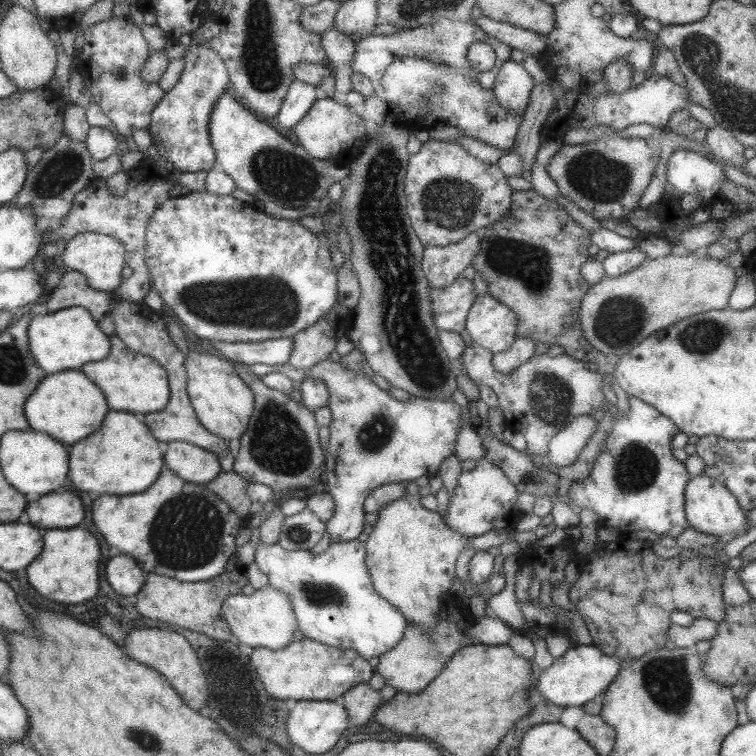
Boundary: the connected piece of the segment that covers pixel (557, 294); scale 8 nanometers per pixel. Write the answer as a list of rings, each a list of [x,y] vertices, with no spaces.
[[[532,188],[526,191],[512,192],[509,215],[491,225],[481,241],[475,258],[471,259],[474,272],[481,274],[487,283],[487,295],[503,303],[515,312],[515,338],[529,337],[536,343],[547,342],[548,346],[559,344],[563,347],[563,354],[575,360],[599,364],[601,372],[613,374],[619,356],[603,354],[595,350],[583,338],[582,328],[578,319],[579,308],[583,296],[588,292],[590,284],[583,280],[579,268],[590,258],[587,247],[590,245],[589,231],[583,229],[572,217],[567,215],[562,205],[553,198],[544,198]]]

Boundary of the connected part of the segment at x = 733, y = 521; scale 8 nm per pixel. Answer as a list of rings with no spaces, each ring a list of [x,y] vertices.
[[[701,473],[690,477],[684,489],[684,508],[688,527],[723,540],[743,535],[748,530],[744,511],[738,506],[734,494],[728,492],[721,482]]]

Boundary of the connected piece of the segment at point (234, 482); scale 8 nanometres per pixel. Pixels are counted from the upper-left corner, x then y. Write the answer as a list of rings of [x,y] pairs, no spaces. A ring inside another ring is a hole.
[[[231,470],[219,472],[211,482],[207,482],[203,486],[223,500],[236,516],[243,518],[249,512],[251,503],[245,495],[247,482],[248,480]]]

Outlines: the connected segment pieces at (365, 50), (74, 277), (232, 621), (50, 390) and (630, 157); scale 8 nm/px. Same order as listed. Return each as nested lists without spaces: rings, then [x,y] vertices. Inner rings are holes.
[[[439,18],[438,20],[433,20],[430,24],[421,24],[421,26],[417,26],[416,28],[399,29],[394,34],[381,34],[378,36],[370,34],[357,37],[355,41],[356,46],[351,60],[351,70],[359,72],[362,76],[367,76],[373,83],[380,82],[387,65],[392,64],[396,59],[414,57],[455,68],[455,72],[466,75],[480,88],[490,90],[495,83],[500,66],[510,59],[512,51],[509,46],[483,33],[475,24],[460,22],[459,20],[448,20],[447,18]],[[478,42],[491,45],[491,49],[493,49],[496,55],[494,65],[487,72],[475,72],[466,60],[466,51],[469,46]]]
[[[67,270],[51,291],[47,300],[47,310],[53,312],[62,308],[80,306],[91,314],[93,320],[98,321],[107,312],[107,308],[112,302],[112,296],[112,293],[90,288],[85,280],[85,275],[80,272]]]
[[[269,585],[249,595],[242,593],[229,595],[221,603],[221,615],[227,622],[231,636],[234,636],[241,644],[251,646],[252,649],[263,647],[269,650],[279,650],[295,640],[293,632],[297,630],[297,620],[291,610],[289,598],[287,594]]]
[[[68,370],[47,374],[23,404],[23,415],[33,431],[42,432],[51,438],[70,446],[99,430],[107,411],[103,392],[80,370]]]
[[[608,136],[585,144],[563,143],[545,170],[558,186],[558,192],[594,219],[623,218],[638,208],[639,198],[659,162],[658,145],[649,138]]]

